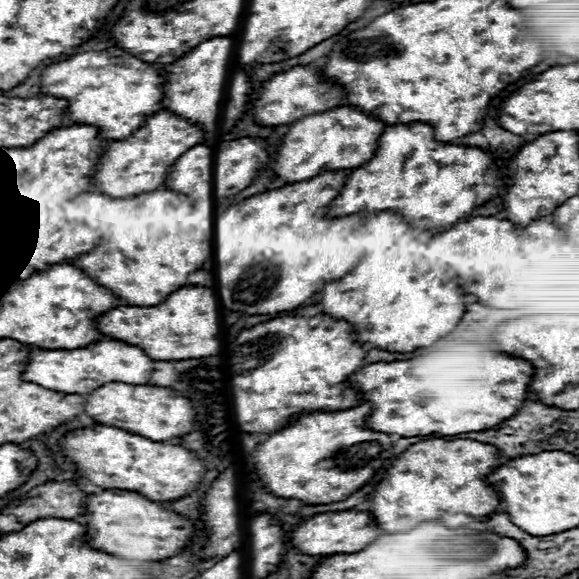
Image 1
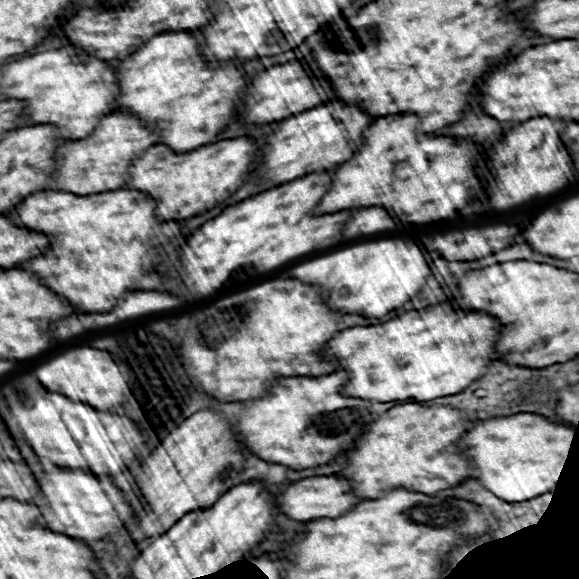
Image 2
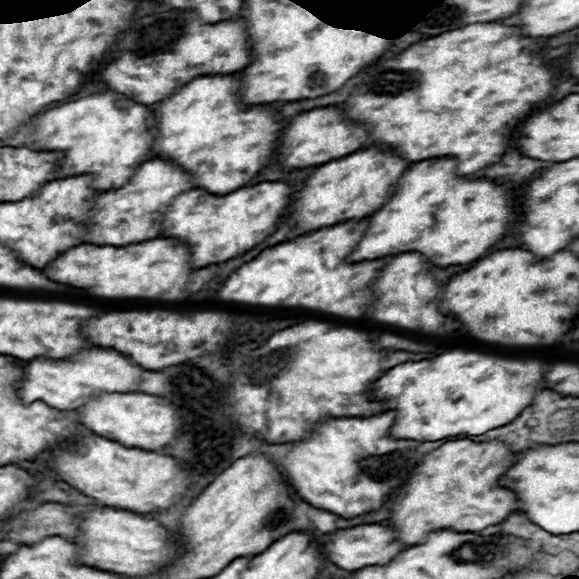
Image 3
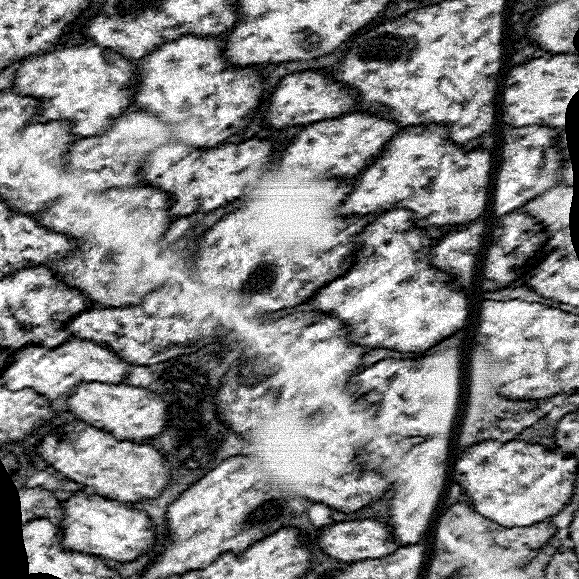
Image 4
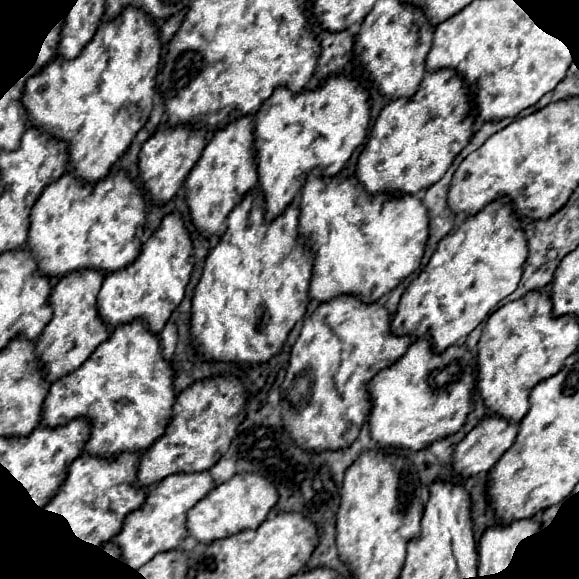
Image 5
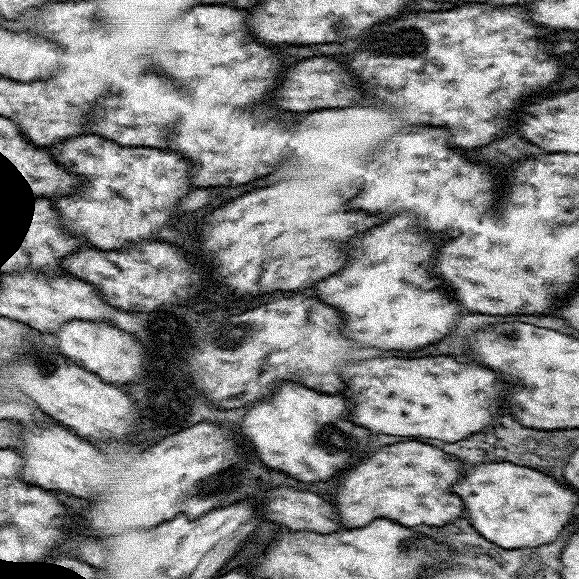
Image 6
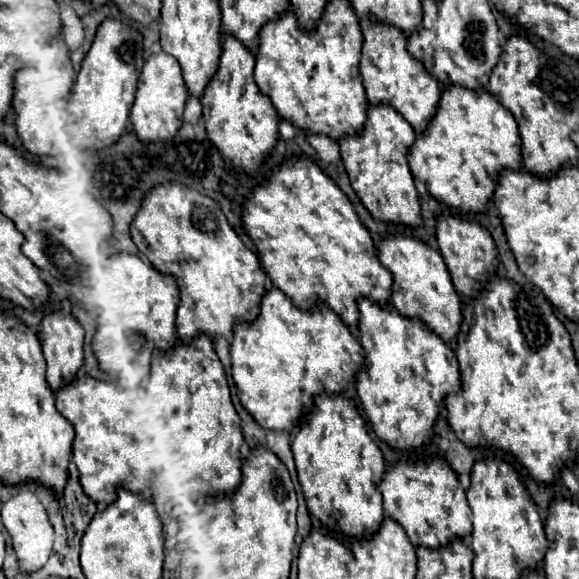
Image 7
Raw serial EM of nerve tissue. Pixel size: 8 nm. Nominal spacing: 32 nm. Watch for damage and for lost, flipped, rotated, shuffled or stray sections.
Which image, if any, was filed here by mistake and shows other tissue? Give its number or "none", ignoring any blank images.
none

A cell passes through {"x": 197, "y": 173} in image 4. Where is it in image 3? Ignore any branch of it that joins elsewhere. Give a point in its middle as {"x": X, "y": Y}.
{"x": 218, "y": 228}

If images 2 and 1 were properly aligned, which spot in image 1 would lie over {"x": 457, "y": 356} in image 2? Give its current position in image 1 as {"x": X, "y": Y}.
{"x": 483, "y": 395}

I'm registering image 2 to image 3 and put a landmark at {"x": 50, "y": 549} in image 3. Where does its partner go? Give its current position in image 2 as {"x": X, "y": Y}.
{"x": 2, "y": 510}

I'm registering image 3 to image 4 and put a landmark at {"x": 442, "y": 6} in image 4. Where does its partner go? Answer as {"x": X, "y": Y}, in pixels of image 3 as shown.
{"x": 441, "y": 37}

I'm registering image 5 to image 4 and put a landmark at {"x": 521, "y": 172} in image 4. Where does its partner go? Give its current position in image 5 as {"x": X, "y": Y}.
{"x": 403, "y": 41}

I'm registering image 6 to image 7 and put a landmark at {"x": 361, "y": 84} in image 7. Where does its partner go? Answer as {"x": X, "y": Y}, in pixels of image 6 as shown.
{"x": 138, "y": 148}

